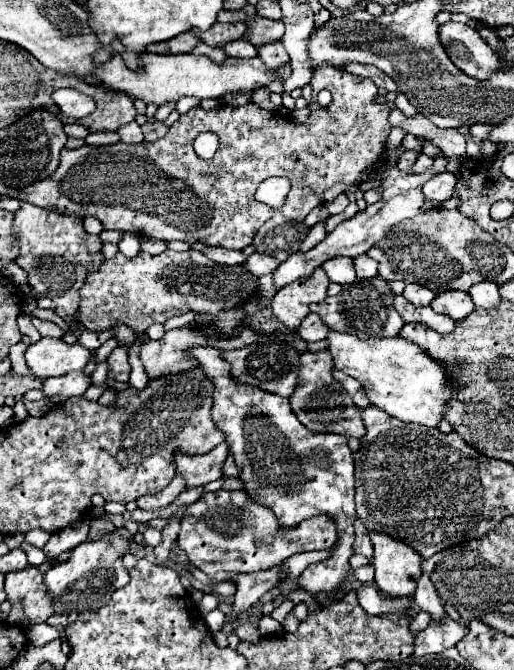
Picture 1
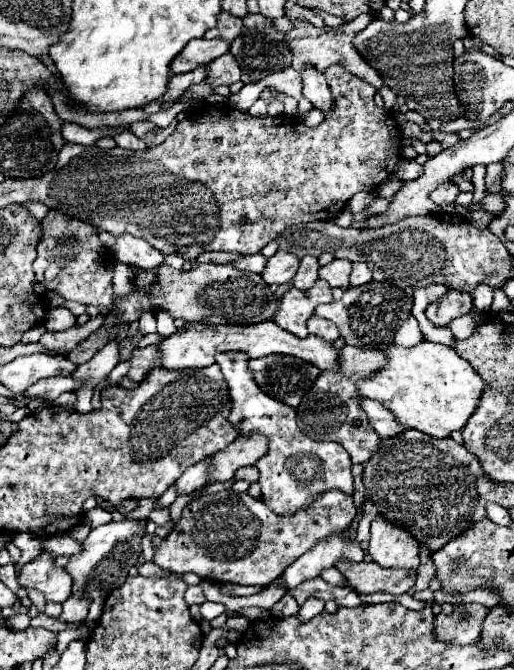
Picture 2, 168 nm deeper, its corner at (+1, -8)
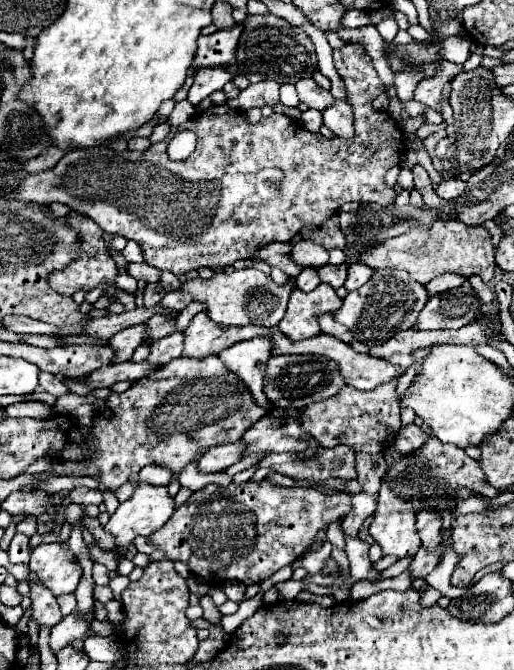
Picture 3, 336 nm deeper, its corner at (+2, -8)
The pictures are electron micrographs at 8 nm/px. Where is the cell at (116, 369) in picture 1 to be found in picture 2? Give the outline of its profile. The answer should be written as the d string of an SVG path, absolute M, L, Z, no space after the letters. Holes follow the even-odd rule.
M146 346L146 348L136 348L130 356L130 372L128 378L140 382L150 368L160 366L160 358L158 358L158 346Z

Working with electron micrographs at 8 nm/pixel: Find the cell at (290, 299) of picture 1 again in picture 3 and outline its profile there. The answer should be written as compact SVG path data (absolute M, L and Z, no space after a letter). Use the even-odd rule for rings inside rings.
M319 284L313 292L293 290L287 312L277 328L293 340L305 340L319 334L317 318L325 312L333 312L341 306L341 298L329 284Z

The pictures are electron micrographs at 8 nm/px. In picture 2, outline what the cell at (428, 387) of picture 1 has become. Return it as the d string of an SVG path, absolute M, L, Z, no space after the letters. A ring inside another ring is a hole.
M428 340L412 348L390 344L384 350L388 356L386 368L358 382L358 390L364 398L378 400L390 408L406 428L420 430L432 438L450 438L454 430L466 426L486 386L470 362L460 358L454 348Z

